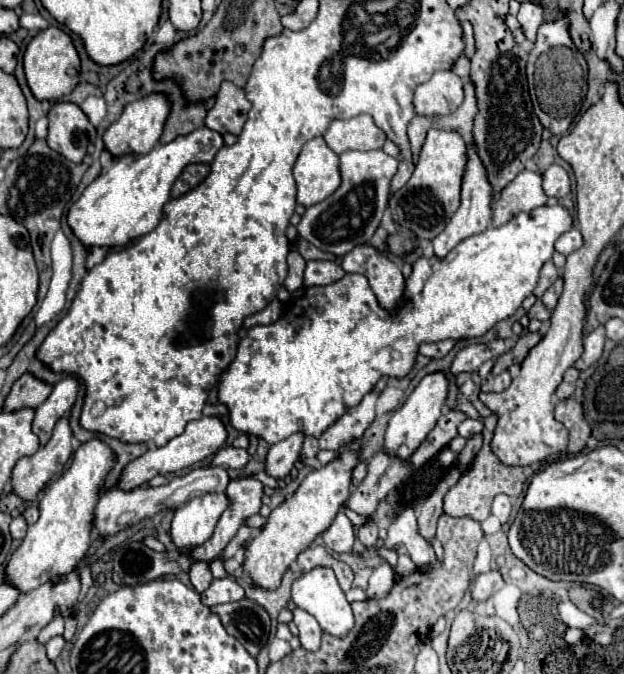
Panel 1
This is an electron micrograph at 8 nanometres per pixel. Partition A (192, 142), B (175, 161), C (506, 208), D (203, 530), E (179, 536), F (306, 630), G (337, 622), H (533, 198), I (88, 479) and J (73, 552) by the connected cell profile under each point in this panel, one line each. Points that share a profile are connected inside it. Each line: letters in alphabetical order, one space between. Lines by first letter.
A B
C H
D E
F
G
I J

